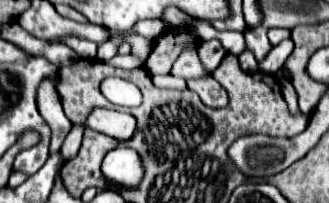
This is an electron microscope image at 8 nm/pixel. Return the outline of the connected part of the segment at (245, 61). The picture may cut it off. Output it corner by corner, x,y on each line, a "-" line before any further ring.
246,49
242,55
238,55
238,59
240,59
240,67
244,71
256,71
258,69
258,61
254,59
254,53
252,51

